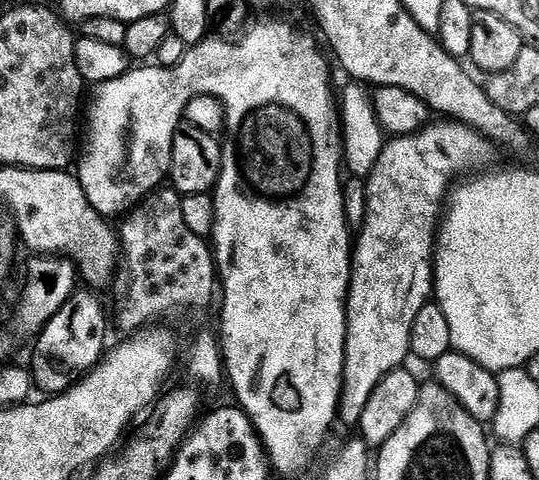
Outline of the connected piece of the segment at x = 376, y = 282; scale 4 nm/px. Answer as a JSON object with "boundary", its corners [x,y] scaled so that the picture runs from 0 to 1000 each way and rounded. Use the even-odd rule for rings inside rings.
{"boundary":[[[842,250],[798,252],[783,271],[774,271],[766,279],[740,279],[724,285],[703,317],[703,333],[696,350],[685,360],[677,381],[681,392],[681,450],[675,471],[668,473],[666,485],[659,496],[659,519],[655,523],[655,573],[647,579],[647,621],[640,629],[640,756],[636,758],[636,788],[633,792],[633,842],[629,848],[629,871],[636,881],[668,881],[673,867],[673,850],[681,850],[681,833],[688,833],[688,817],[703,808],[703,800],[716,779],[729,771],[746,769],[753,760],[751,744],[761,744],[763,731],[763,675],[770,675],[770,658],[777,658],[777,638],[788,638],[807,613],[807,519],[814,494],[814,456],[829,429],[829,406],[842,385],[840,369],[853,354],[863,354],[868,346],[878,346],[900,321],[902,281],[876,263],[865,263],[859,254]]]}

